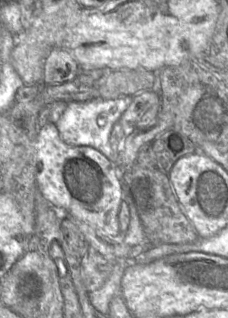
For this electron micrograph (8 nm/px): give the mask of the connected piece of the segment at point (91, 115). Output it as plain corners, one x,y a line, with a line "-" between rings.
121,96
116,99
97,98
85,102
68,102
56,122
60,138
68,145
93,147
117,166
117,153
111,148
109,137
112,127
120,120
131,101
129,96

